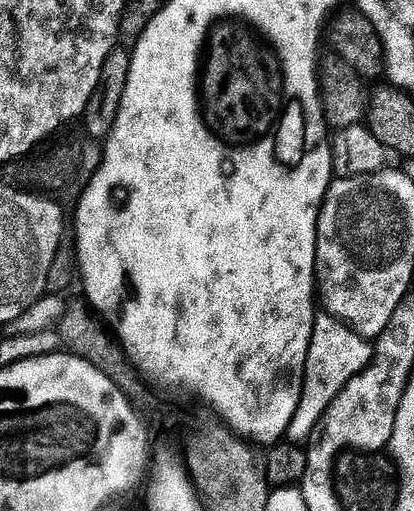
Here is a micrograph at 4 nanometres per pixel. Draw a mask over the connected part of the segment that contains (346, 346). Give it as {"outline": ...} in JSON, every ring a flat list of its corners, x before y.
{"outline":[[319,312,315,316,312,343,308,347,308,359,306,360,306,378,302,381,302,398,292,423,286,428,286,437,294,443,302,443,307,440,307,437,321,422,326,409,340,395,338,387,365,371,374,357,373,344,370,341,366,342,357,333,357,328,351,327,329,312,326,313]]}

